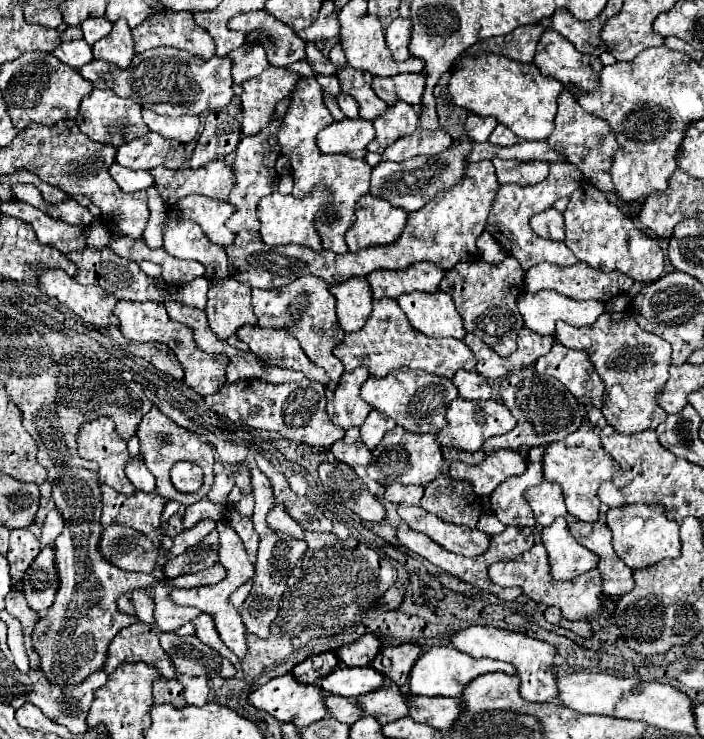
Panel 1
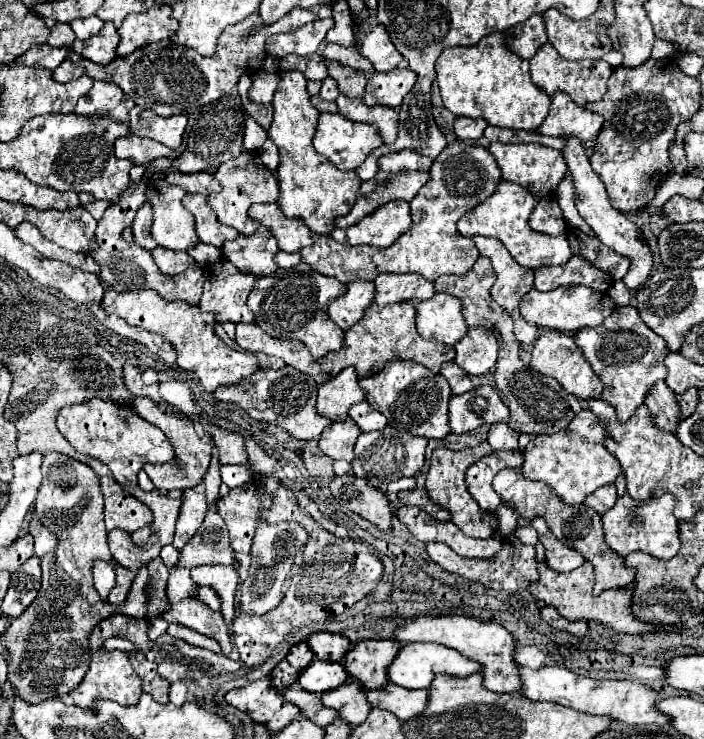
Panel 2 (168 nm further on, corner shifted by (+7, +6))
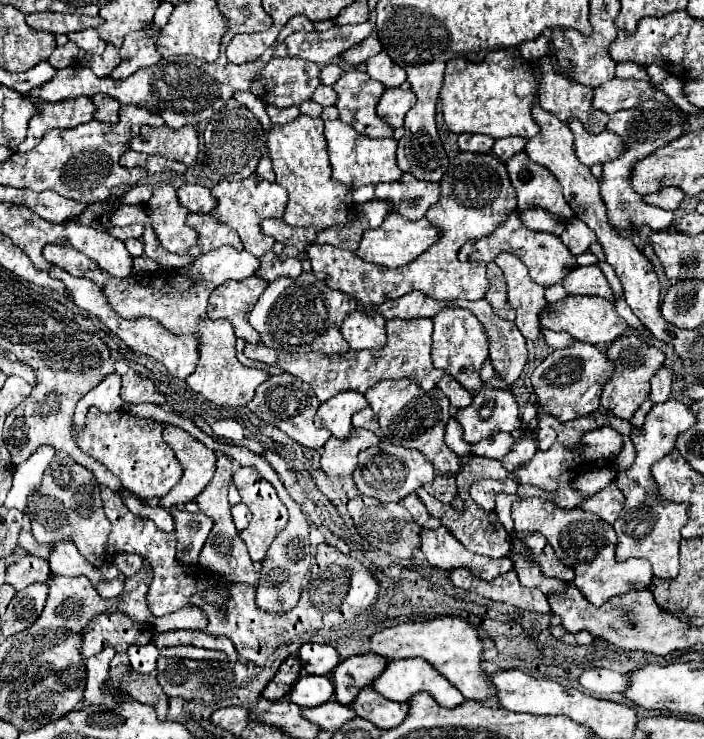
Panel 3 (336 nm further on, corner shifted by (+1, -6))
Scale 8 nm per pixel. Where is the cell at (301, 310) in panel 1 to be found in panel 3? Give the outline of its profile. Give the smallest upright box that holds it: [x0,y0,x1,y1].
[249,272,357,352]

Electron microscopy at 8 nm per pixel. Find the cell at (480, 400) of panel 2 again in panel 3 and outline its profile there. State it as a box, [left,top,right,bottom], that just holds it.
[457,388,521,444]

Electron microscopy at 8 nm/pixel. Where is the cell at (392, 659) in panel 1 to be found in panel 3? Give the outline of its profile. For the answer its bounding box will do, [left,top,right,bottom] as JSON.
[329,654,387,706]

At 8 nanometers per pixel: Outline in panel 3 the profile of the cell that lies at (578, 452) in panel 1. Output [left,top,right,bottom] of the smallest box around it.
[513,426,623,508]

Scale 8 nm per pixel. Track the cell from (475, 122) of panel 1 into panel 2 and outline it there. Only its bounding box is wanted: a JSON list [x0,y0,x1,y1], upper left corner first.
[455,116,487,140]

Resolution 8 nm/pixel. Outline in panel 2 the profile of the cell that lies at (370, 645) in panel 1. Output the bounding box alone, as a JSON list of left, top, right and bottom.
[307,632,351,662]

